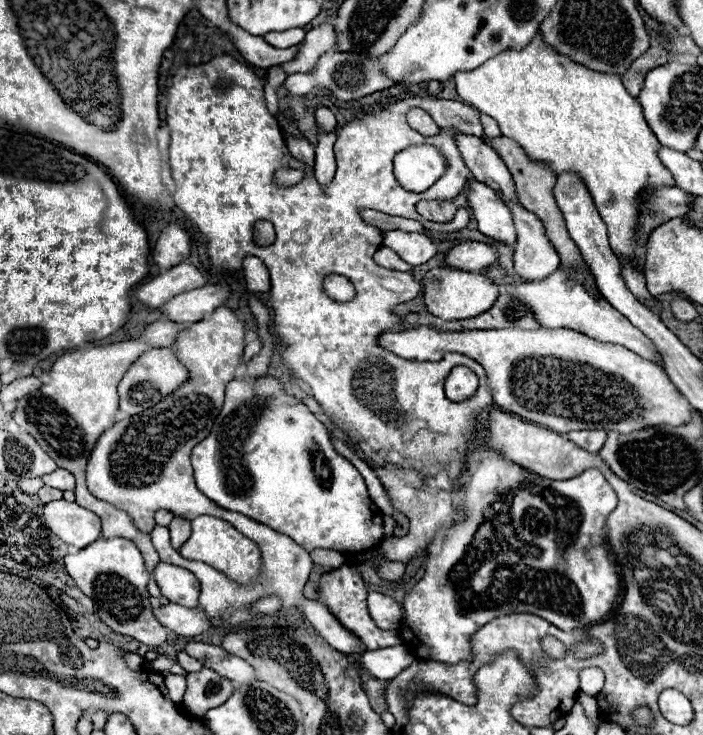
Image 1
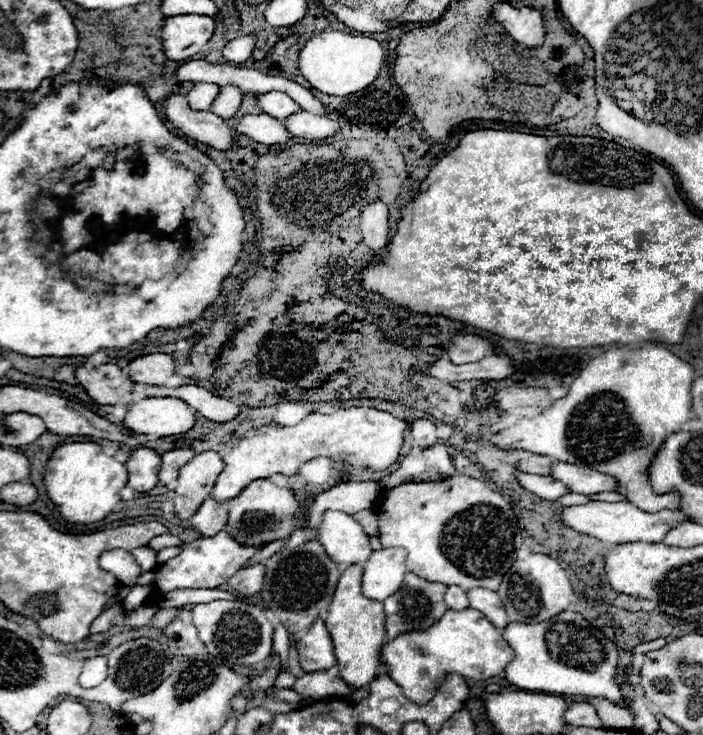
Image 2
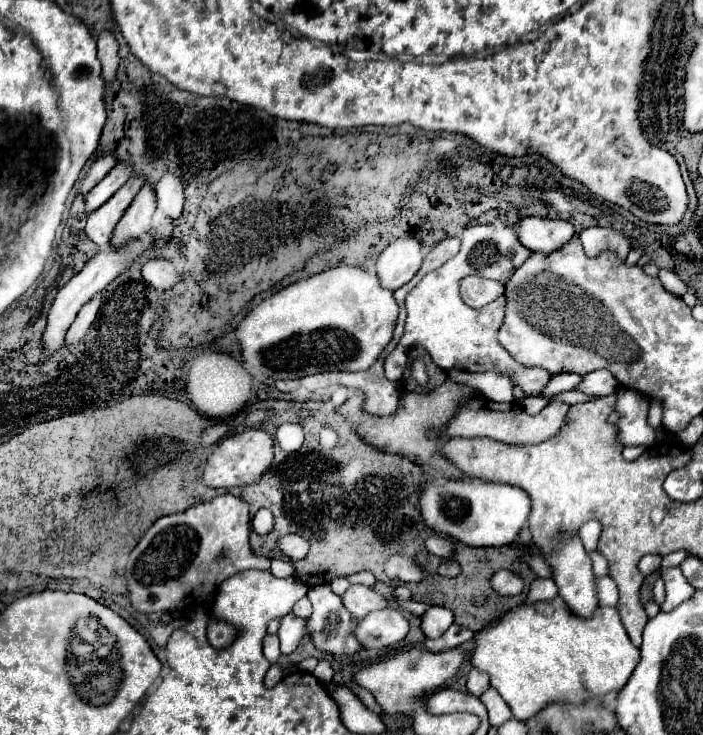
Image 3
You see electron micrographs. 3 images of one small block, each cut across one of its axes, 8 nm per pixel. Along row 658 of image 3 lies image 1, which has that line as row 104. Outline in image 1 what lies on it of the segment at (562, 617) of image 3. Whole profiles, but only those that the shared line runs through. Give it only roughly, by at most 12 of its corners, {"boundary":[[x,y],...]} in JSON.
{"boundary":[[528,48],[458,94],[556,174],[580,176],[644,272],[650,191],[676,184],[620,76]]}

